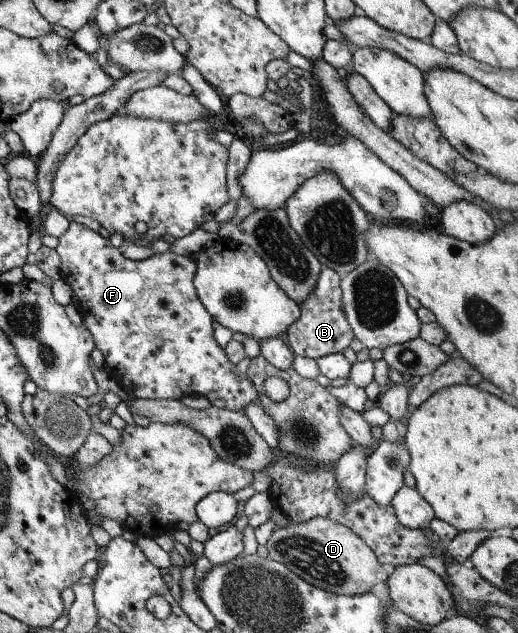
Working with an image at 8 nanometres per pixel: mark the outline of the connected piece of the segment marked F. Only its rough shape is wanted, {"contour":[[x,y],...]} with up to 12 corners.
{"contour":[[71,220],[62,279],[129,397],[259,404],[193,257]]}

